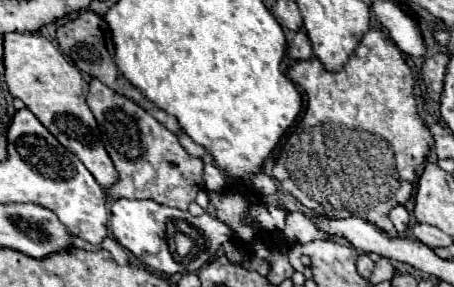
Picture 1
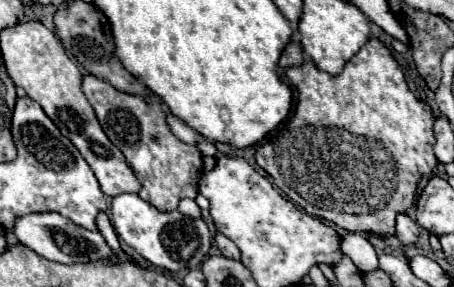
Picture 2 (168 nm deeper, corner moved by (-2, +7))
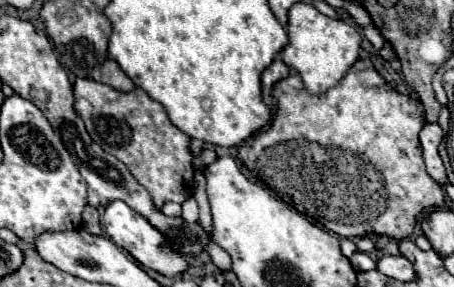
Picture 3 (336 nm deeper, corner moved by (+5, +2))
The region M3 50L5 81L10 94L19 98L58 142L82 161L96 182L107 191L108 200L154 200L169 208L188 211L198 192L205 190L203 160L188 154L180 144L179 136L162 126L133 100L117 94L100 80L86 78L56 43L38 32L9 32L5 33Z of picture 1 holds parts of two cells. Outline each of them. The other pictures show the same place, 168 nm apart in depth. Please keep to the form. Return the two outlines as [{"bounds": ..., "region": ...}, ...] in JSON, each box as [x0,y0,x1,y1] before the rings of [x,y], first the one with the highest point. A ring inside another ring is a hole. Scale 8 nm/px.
[{"bounds":[3,32,119,191],"region":[[[38,32],[5,33],[3,50],[5,81],[10,94],[19,98],[58,142],[82,161],[101,188],[107,191],[114,186],[119,179],[118,172],[102,142],[94,114],[86,103],[88,78],[63,55],[56,43]]]},{"bounds":[86,78,205,211],"region":[[[88,78],[89,88],[86,103],[94,114],[100,128],[101,139],[106,147],[110,159],[118,172],[119,179],[114,186],[108,188],[108,200],[129,198],[135,200],[154,200],[158,204],[188,211],[189,204],[195,202],[200,190],[205,190],[203,179],[203,160],[188,154],[178,140],[179,136],[166,129],[150,113],[140,108],[133,100],[117,94],[114,90],[102,84],[100,80]]]}]

